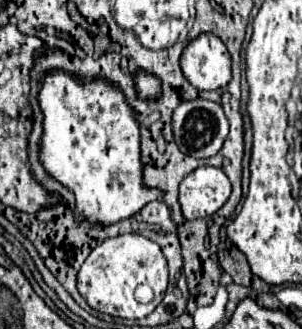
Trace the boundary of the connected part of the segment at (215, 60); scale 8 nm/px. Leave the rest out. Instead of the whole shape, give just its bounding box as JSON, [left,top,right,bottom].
[179,33,231,91]

